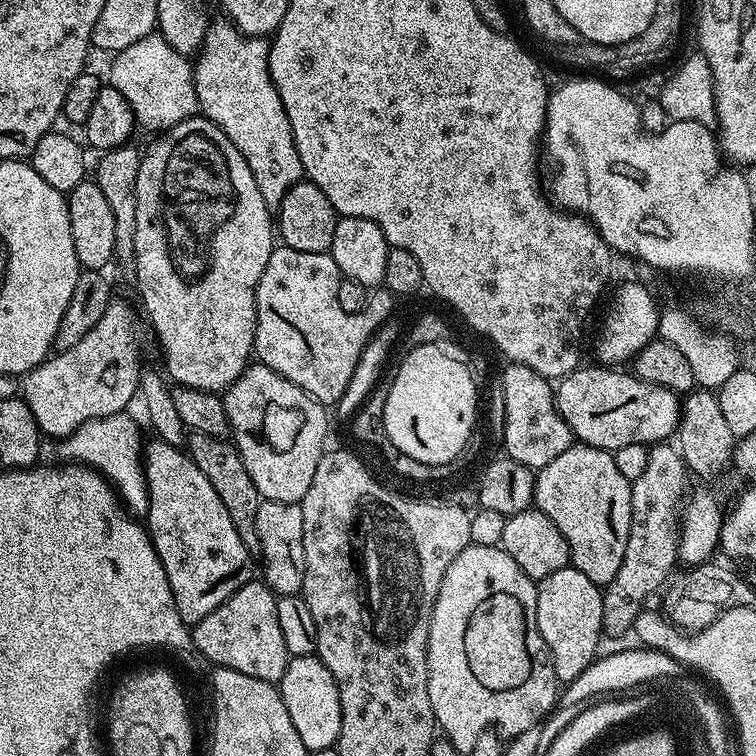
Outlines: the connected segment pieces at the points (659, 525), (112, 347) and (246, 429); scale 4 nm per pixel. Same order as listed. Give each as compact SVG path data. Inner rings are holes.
M668 442L651 445L648 449L650 462L646 462L645 472L631 481L632 517L630 534L626 538L626 554L622 554L622 566L618 568L618 574L614 574L614 578L603 589L604 632L609 636L622 635L631 628L638 614L645 611L648 592L658 591L664 583L667 585L677 571L676 564L680 560L678 521L690 492L690 473L680 457L679 447L672 445L671 448L670 445Z
M116 298L110 306L106 306L106 314L102 314L98 326L94 326L94 330L90 330L90 334L86 334L78 346L49 355L36 368L24 373L22 398L26 406L30 406L30 414L34 414L34 422L45 437L63 438L74 434L82 422L125 411L129 407L127 404L137 399L141 371L140 344L136 341L136 312L126 301Z
M259 362L249 363L243 374L224 389L222 399L230 421L231 439L240 451L242 462L246 462L246 474L250 474L250 482L258 486L261 497L274 502L299 504L306 490L310 490L310 482L314 482L314 470L318 470L318 462L326 451L324 439L328 436L329 409L306 394L306 390L294 386L294 382L282 378L282 374Z

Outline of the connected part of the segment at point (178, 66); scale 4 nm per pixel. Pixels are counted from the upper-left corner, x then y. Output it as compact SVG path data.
M151 34L134 42L128 49L115 53L113 60L116 61L112 64L111 87L116 88L118 94L122 94L122 98L126 98L126 102L130 102L132 112L136 115L137 125L141 129L156 132L152 134L163 134L169 128L178 126L183 120L193 119L200 112L198 94L194 90L194 78L192 77L193 65L190 63L189 57L170 46L161 35Z

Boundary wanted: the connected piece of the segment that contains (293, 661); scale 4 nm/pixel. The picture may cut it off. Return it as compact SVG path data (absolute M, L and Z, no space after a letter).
M319 656L291 657L286 666L286 674L282 674L278 687L286 706L286 714L290 714L290 722L294 722L298 738L302 738L302 746L306 746L312 754L318 750L335 748L342 730L342 702L338 698L334 674L326 670Z

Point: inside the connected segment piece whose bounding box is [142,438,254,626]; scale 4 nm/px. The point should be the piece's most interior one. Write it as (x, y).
(205, 561)

